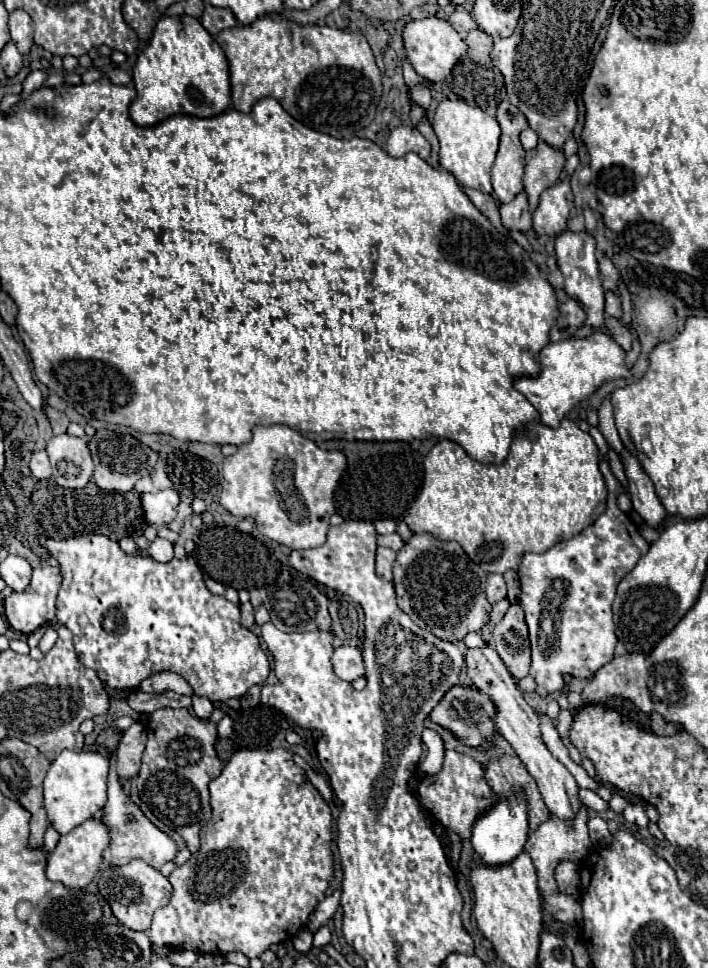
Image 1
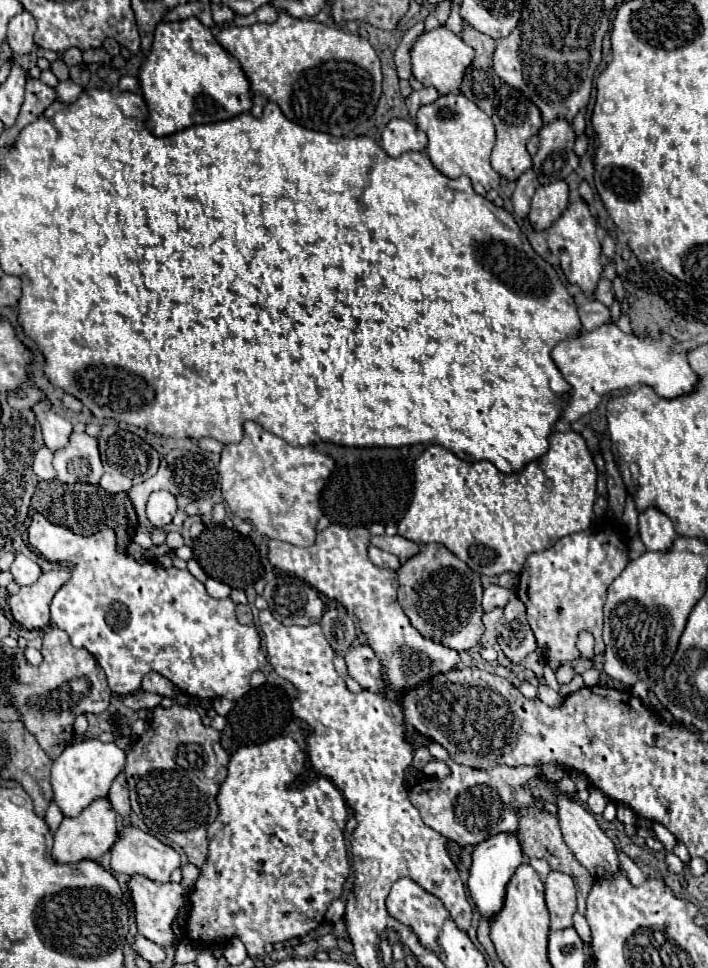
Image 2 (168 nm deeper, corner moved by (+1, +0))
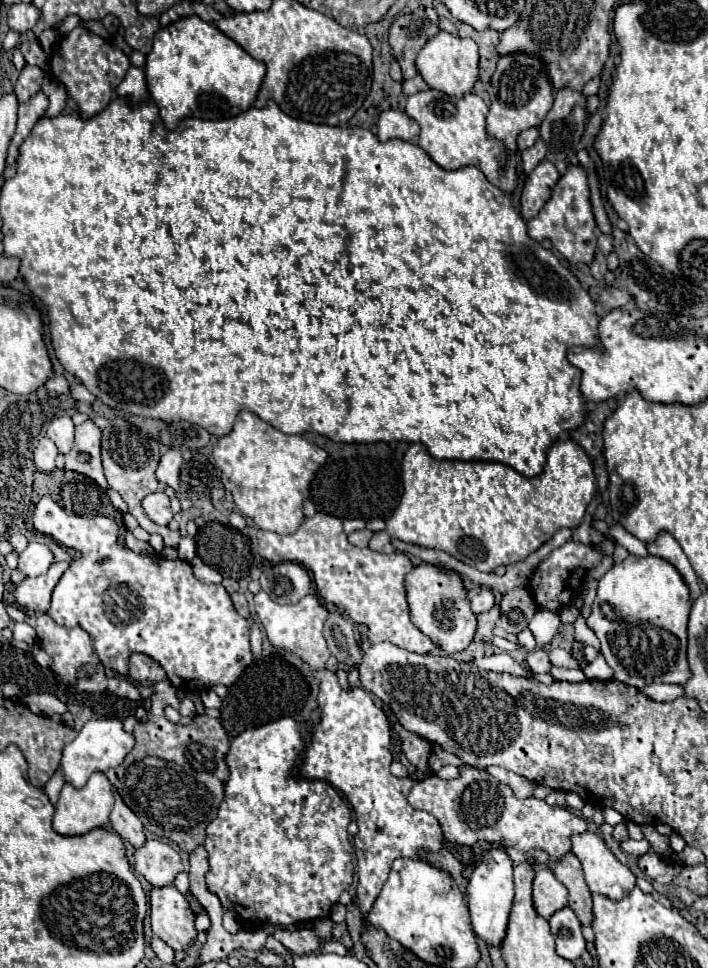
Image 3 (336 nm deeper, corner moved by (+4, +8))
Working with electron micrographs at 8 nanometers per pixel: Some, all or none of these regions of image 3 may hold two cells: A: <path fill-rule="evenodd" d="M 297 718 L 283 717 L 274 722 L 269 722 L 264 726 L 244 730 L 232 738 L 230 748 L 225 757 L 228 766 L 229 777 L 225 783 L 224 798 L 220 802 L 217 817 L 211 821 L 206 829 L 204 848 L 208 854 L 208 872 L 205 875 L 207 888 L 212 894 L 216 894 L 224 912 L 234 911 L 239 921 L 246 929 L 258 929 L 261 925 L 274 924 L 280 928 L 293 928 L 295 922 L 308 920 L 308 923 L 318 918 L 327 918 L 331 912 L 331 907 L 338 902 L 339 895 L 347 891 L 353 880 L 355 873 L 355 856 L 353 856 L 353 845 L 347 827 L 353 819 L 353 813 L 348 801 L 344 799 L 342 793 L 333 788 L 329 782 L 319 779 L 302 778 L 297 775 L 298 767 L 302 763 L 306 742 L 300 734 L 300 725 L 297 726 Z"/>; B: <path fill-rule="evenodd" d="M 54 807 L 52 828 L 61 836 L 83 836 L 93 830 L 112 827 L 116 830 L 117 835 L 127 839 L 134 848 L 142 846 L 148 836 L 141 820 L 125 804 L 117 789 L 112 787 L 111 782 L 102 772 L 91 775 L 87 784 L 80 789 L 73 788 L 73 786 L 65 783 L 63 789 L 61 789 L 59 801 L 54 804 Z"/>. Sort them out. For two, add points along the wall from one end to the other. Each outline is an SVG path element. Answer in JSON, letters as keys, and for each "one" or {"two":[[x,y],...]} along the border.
{"A":"one","B":{"two":[[113,788],[111,790],[113,807],[109,815],[110,826]]}}

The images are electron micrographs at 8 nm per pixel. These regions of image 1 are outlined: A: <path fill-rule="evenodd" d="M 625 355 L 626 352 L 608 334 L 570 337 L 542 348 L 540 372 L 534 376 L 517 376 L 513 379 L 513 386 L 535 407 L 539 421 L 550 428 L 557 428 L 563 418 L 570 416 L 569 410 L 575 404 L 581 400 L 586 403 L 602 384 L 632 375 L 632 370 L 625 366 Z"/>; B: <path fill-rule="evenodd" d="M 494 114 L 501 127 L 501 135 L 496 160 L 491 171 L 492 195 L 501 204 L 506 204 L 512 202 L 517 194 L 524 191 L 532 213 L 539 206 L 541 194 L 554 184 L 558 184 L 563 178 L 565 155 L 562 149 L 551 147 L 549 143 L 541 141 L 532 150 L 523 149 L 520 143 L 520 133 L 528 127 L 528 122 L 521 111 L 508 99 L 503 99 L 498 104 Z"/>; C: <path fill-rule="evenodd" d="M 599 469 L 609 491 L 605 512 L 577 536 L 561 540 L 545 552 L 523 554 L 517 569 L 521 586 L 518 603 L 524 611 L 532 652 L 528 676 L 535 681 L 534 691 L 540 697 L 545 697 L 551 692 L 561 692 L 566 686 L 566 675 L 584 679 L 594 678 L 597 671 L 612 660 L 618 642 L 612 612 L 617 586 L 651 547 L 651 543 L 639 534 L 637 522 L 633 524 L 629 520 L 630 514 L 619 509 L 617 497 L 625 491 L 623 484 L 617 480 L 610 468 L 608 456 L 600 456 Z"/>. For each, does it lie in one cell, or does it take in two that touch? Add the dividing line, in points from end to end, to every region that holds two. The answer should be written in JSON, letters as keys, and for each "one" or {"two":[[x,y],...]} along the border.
{"A":"one","B":{"two":[[526,151],[523,156],[524,166],[522,175],[524,190]]},"C":"one"}

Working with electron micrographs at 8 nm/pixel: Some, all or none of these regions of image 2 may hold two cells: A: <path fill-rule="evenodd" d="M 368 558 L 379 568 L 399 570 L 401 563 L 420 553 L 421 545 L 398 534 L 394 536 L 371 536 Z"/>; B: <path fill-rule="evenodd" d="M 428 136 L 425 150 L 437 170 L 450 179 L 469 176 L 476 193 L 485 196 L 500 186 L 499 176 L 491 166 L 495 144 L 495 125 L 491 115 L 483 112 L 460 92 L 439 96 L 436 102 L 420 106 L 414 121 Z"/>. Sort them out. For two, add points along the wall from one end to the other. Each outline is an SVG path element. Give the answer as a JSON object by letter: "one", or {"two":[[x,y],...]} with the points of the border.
{"A":{"two":[[371,545],[389,551],[401,562]]},"B":"one"}

